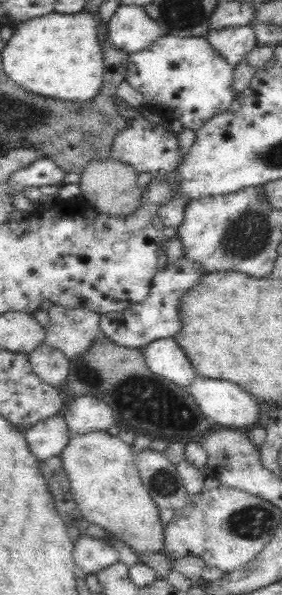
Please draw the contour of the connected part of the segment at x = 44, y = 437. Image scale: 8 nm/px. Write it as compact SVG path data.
M61 413L38 421L23 432L28 450L38 461L57 456L72 434Z

